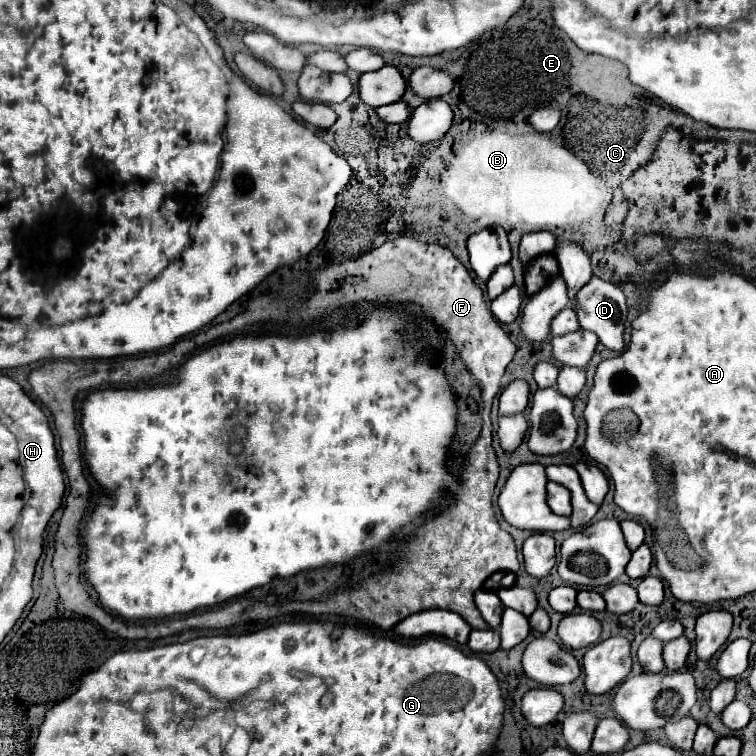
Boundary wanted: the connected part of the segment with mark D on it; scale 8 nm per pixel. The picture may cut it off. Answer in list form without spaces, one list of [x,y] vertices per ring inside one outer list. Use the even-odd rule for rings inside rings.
[[[592,276],[588,284],[584,284],[584,288],[580,288],[580,292],[576,294],[576,316],[578,316],[578,322],[580,322],[580,328],[584,330],[590,330],[598,336],[598,340],[614,350],[614,352],[620,352],[624,348],[624,324],[626,324],[626,316],[628,316],[628,304],[626,304],[626,296],[622,294],[622,290],[612,284],[612,282],[606,282],[598,276]]]

